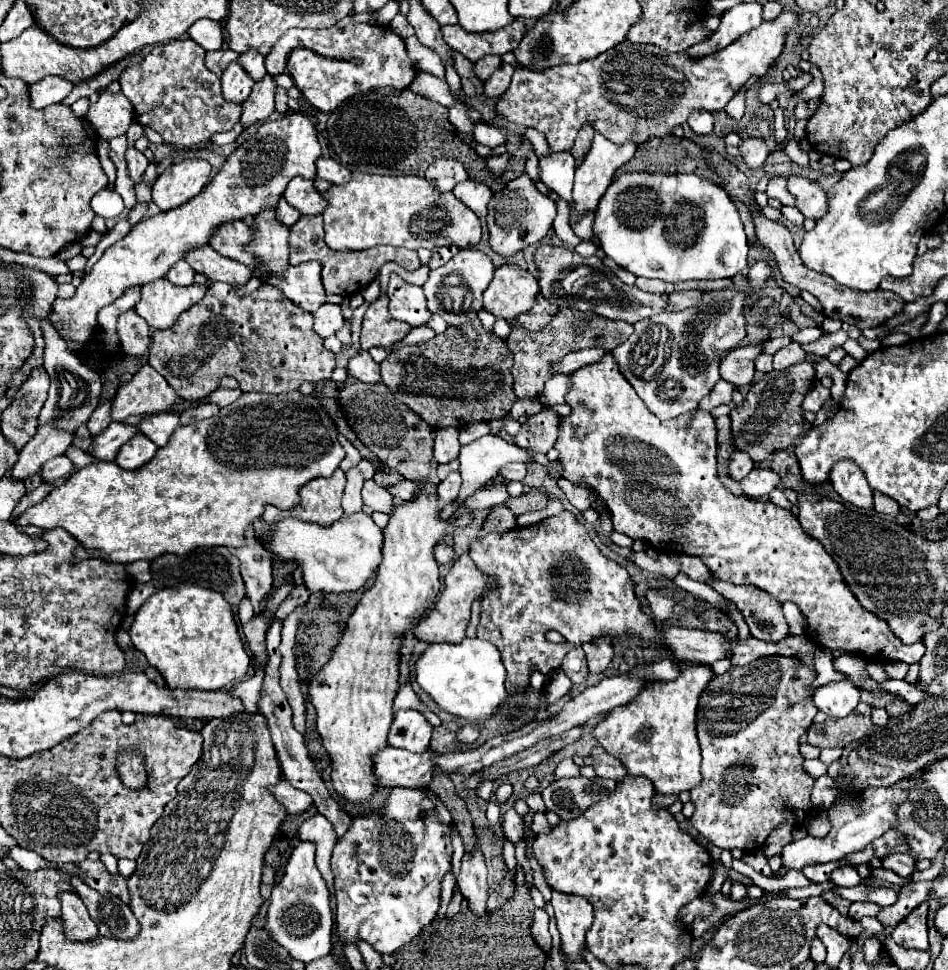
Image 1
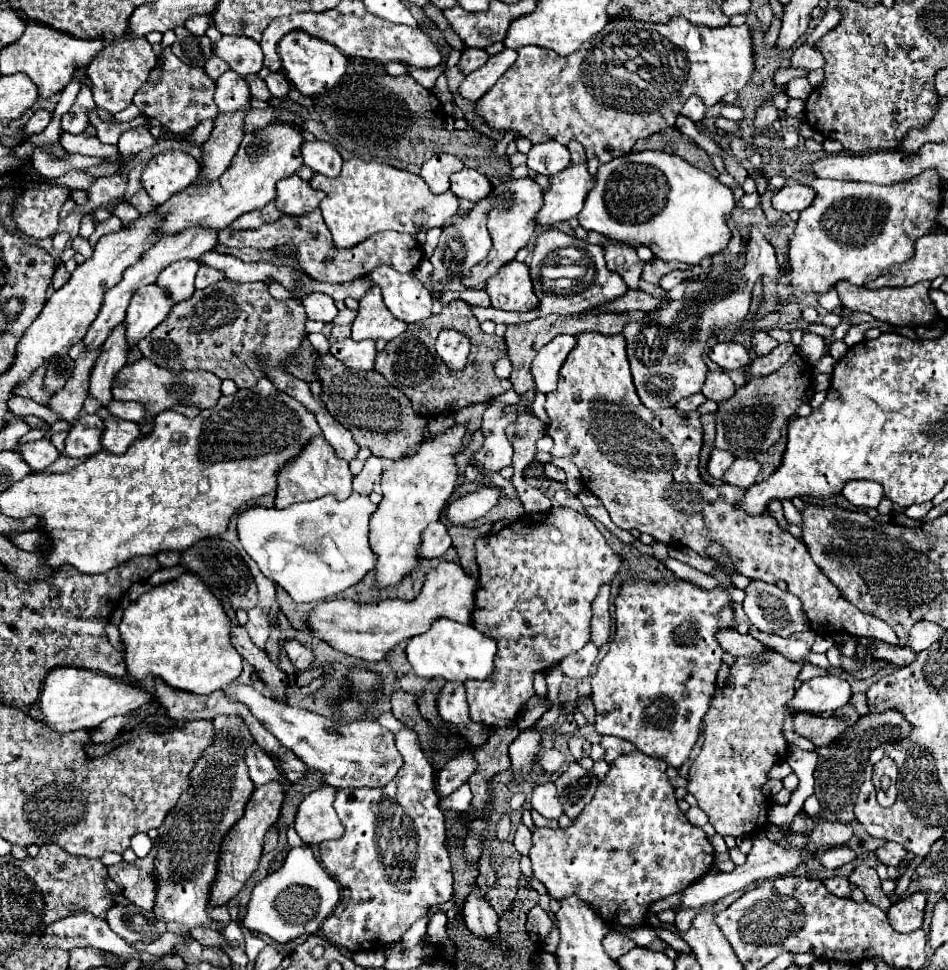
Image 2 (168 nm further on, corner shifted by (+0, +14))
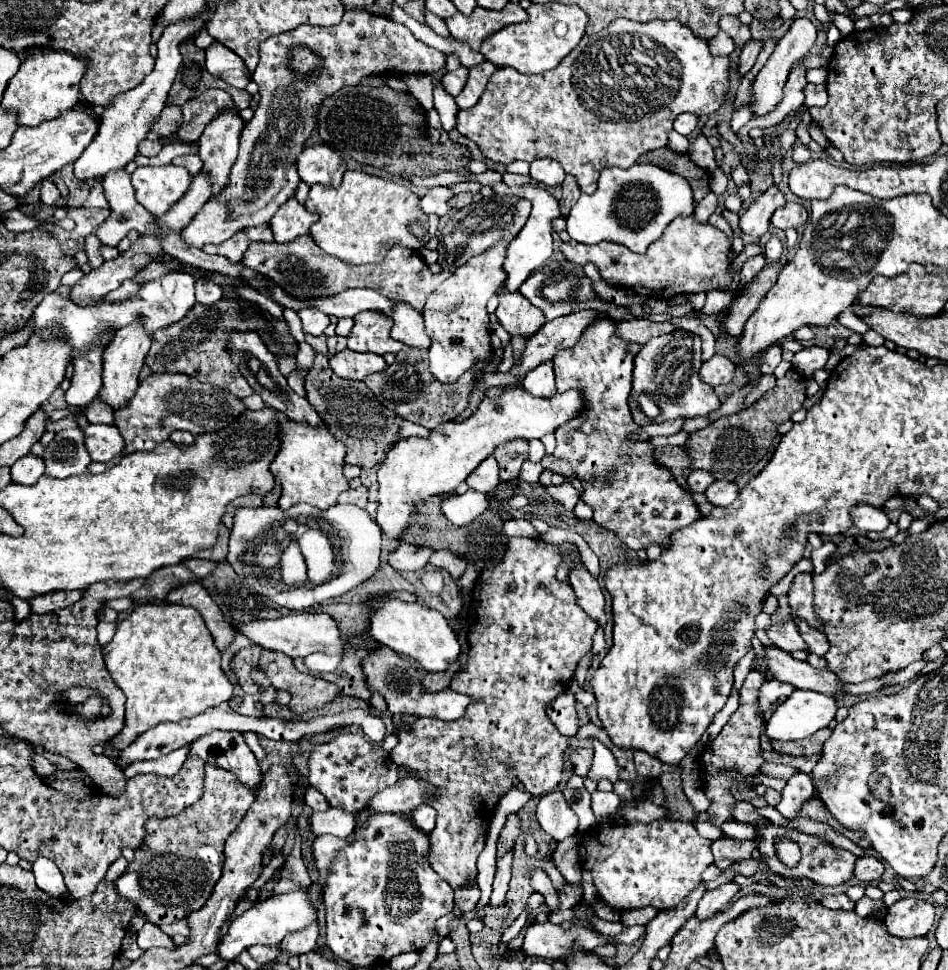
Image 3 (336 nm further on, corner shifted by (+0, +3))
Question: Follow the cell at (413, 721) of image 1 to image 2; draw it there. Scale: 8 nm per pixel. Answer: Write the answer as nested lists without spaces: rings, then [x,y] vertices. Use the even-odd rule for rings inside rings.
[[[403,723],[395,733],[395,745],[403,755],[403,767],[383,789],[341,789],[335,797],[335,811],[345,825],[345,833],[337,841],[323,841],[321,861],[325,871],[337,881],[341,901],[323,923],[323,935],[339,947],[351,951],[389,947],[401,941],[401,935],[431,907],[445,903],[453,893],[453,869],[445,847],[445,817],[439,809],[439,797],[433,785],[433,767],[425,759],[419,735]]]

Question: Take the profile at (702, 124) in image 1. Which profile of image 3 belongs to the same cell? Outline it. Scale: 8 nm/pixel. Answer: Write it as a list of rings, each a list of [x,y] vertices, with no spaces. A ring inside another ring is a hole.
[[[679,114],[673,122],[673,130],[683,134],[683,136],[689,136],[697,126],[697,116],[695,114]]]

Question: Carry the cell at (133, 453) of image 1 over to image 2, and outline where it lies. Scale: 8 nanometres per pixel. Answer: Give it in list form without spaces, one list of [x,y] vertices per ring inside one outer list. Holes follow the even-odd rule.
[[[107,417],[105,419],[105,433],[103,433],[103,449],[123,455],[135,439],[141,439],[141,425],[133,421],[123,421],[119,417]]]

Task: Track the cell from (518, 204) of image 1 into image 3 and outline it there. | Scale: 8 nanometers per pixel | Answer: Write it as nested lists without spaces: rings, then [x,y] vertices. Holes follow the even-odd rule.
[[[501,242],[495,248],[487,250],[483,256],[473,256],[471,260],[467,260],[467,264],[463,264],[463,268],[457,268],[453,276],[449,276],[443,284],[439,284],[439,288],[435,288],[435,292],[431,292],[427,298],[427,304],[423,308],[423,318],[425,318],[425,330],[433,340],[429,348],[429,368],[431,374],[443,384],[453,384],[455,380],[459,380],[459,376],[463,376],[469,370],[473,370],[475,374],[483,374],[493,366],[495,356],[491,348],[491,324],[485,308],[487,300],[493,294],[497,294],[497,290],[505,282],[505,272],[501,268],[505,254],[507,254],[507,242]]]

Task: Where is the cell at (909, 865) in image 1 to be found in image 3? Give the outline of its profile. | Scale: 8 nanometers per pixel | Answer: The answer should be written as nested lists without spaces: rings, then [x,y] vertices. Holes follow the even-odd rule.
[[[861,856],[857,858],[857,864],[855,864],[855,872],[853,876],[861,882],[875,882],[879,880],[883,874],[883,864],[875,858],[875,856]]]

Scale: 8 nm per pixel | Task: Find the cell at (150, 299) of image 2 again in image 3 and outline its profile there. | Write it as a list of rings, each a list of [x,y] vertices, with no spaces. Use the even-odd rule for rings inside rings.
[[[129,324],[115,334],[115,340],[103,352],[103,388],[99,392],[101,402],[111,406],[113,410],[121,410],[129,404],[129,400],[137,392],[139,372],[143,368],[143,360],[149,346],[151,346],[151,336],[147,336],[139,324]]]

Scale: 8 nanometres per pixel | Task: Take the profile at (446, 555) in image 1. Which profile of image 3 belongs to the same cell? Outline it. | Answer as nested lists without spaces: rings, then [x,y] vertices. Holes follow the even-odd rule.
[[[399,544],[393,552],[389,552],[387,562],[399,570],[399,572],[407,572],[407,570],[421,570],[429,564],[429,556],[433,554],[431,548],[427,546],[411,546],[411,544]]]

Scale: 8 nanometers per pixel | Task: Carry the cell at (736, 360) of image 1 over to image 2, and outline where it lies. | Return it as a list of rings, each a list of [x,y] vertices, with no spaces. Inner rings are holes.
[[[735,341],[713,345],[709,351],[709,359],[727,371],[745,369],[747,365],[751,365],[749,349],[745,349],[741,343],[735,343]]]

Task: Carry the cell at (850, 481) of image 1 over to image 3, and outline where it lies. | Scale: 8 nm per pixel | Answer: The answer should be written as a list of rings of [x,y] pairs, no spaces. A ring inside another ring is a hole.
[[[859,504],[853,508],[853,522],[861,532],[883,532],[889,526],[889,518],[883,510]]]

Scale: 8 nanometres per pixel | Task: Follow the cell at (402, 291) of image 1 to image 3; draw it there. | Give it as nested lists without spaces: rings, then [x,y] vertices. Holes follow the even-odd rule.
[[[393,302],[393,328],[391,336],[413,348],[429,348],[431,338],[425,332],[423,316],[409,304]]]

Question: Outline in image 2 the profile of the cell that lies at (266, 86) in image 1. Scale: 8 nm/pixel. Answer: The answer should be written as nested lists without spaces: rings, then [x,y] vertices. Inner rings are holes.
[[[251,101],[247,103],[247,109],[239,109],[239,113],[223,113],[215,119],[215,129],[203,145],[199,177],[213,181],[227,169],[245,135],[245,117],[249,111]]]

